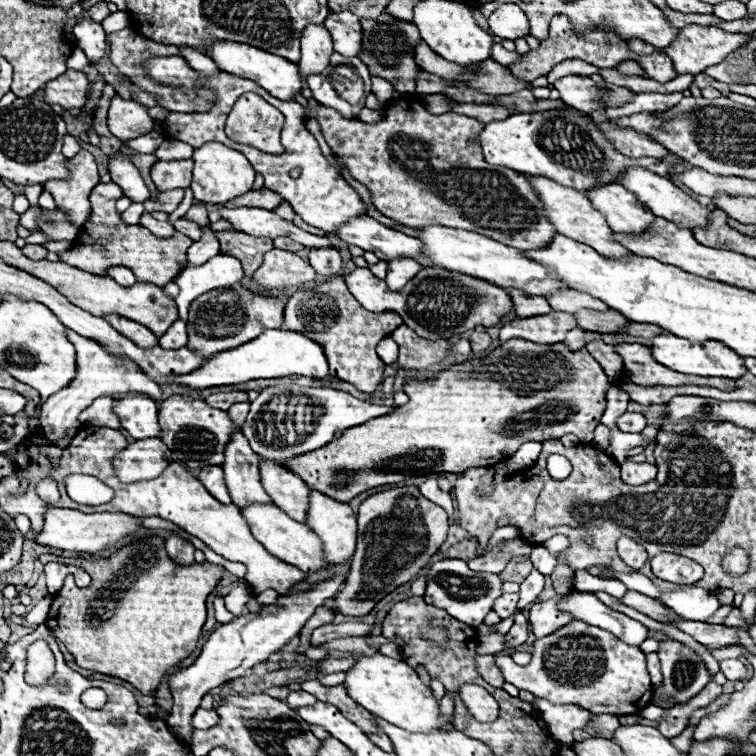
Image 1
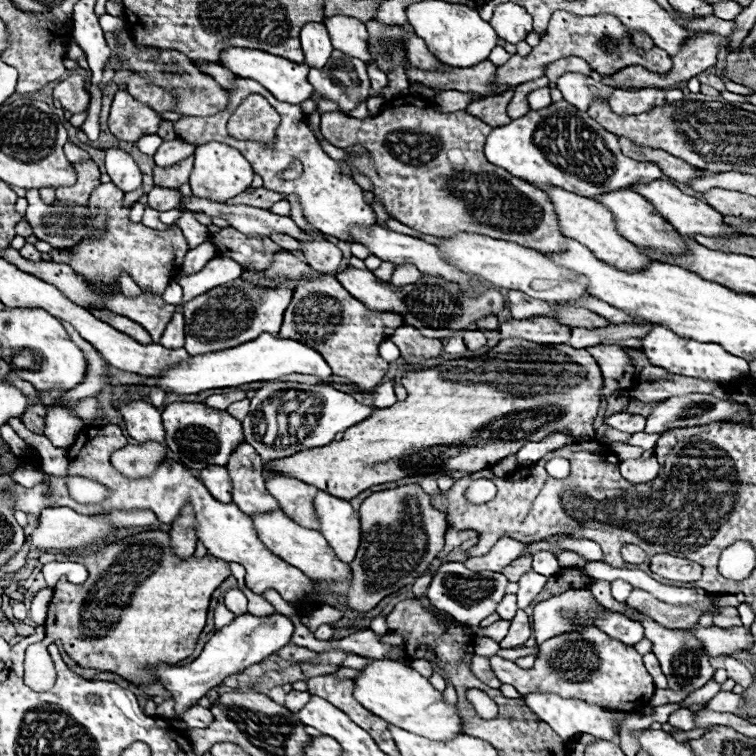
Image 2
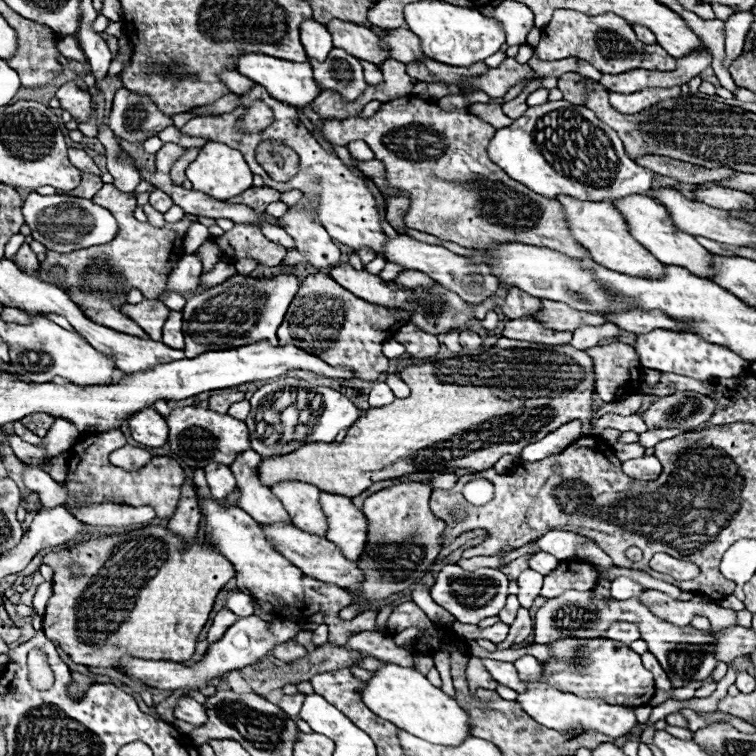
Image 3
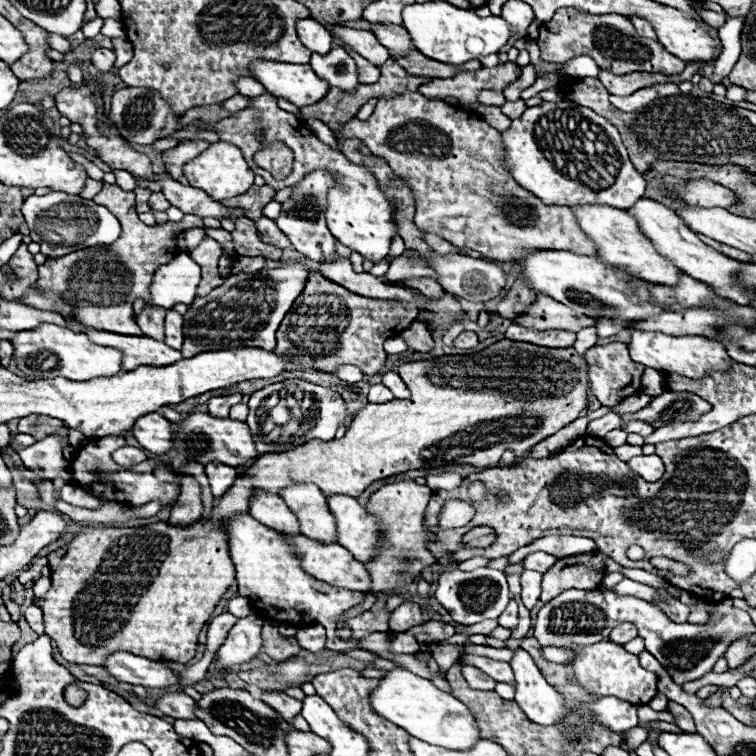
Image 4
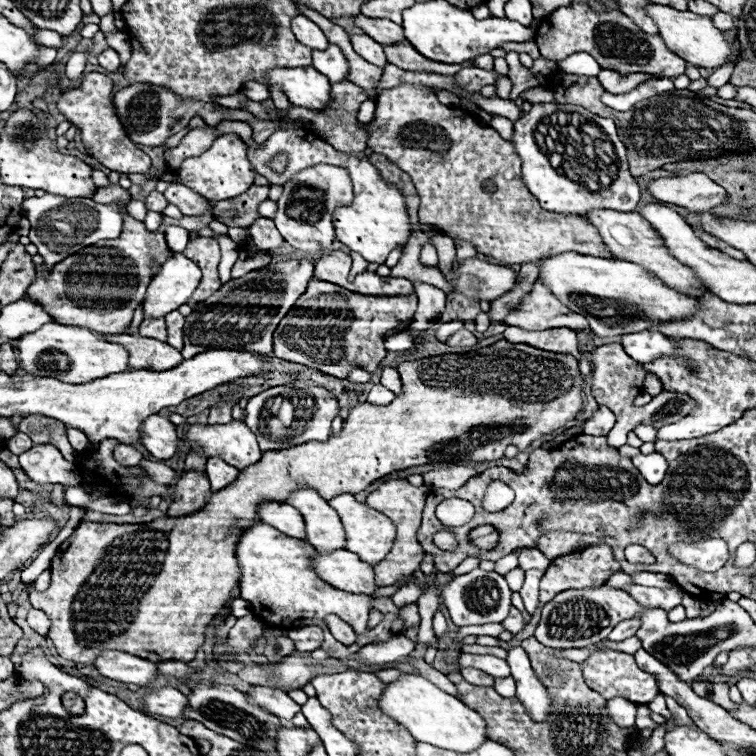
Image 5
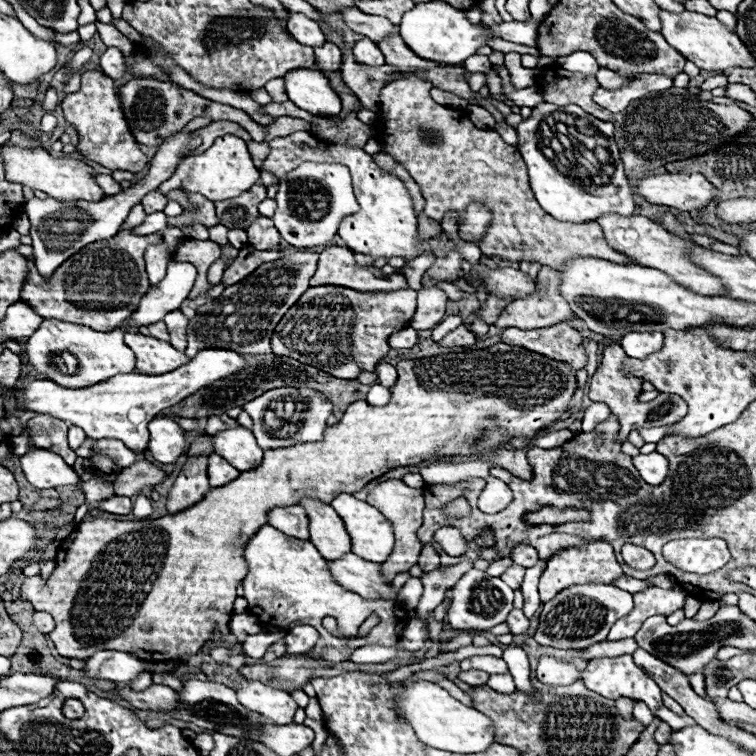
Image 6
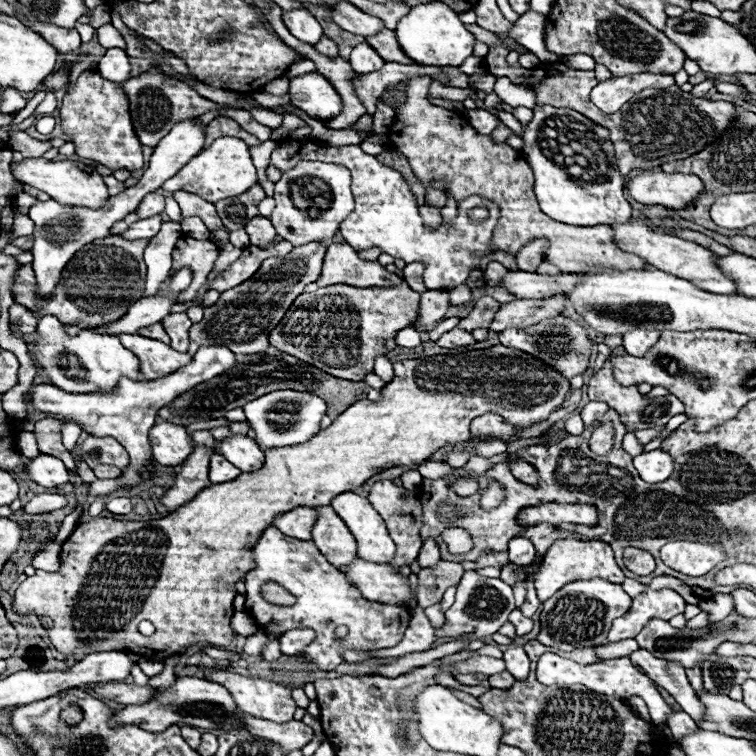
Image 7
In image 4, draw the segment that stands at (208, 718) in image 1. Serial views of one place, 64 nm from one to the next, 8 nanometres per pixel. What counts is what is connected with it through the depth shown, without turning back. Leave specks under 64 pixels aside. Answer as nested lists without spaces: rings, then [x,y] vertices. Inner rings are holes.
[[[164,692],[156,702],[154,708],[158,708],[164,716],[172,716],[176,720],[194,720],[196,704],[190,696],[184,692]]]

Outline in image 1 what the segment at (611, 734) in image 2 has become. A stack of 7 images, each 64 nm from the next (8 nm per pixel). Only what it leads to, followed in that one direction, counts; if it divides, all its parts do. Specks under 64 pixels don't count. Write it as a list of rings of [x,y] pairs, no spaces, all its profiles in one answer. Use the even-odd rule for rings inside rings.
[[[535,697],[532,703],[534,709],[542,716],[542,720],[548,724],[548,730],[552,736],[562,742],[562,744],[572,744],[572,732],[574,730],[584,730],[596,714],[592,714],[586,708],[580,708],[578,704],[552,704],[544,698]]]

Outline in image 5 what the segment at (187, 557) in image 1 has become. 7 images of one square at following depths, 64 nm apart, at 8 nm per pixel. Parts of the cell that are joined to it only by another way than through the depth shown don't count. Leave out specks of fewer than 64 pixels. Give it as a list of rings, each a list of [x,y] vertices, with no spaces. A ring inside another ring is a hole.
[[[188,470],[184,472],[172,494],[172,502],[168,506],[170,518],[182,518],[186,514],[192,514],[194,510],[200,510],[206,504],[206,494],[210,492],[210,484],[204,472]]]

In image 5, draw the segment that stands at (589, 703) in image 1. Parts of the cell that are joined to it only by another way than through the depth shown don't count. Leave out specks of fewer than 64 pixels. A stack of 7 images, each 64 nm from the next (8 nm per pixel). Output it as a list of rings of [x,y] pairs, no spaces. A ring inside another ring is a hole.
[[[598,650],[588,660],[582,662],[582,674],[588,688],[602,694],[606,700],[622,696],[634,700],[636,704],[650,704],[658,696],[658,686],[650,674],[636,666],[634,656],[614,650]],[[462,654],[462,668],[478,668],[490,676],[504,678],[510,676],[510,668],[506,660],[496,658],[496,656],[476,656],[476,654]]]

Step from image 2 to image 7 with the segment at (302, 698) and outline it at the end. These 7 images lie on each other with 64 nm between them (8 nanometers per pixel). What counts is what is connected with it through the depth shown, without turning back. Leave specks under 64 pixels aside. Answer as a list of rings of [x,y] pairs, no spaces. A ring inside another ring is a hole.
[[[214,670],[206,674],[206,680],[222,684],[244,714],[272,722],[290,722],[294,716],[296,704],[290,696],[288,686],[266,678],[248,678],[224,670]]]

